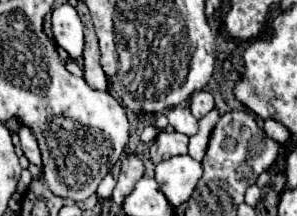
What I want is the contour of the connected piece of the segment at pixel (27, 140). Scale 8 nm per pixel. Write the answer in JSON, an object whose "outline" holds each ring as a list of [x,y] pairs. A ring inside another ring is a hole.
{"outline":[[[23,126],[19,130],[19,138],[21,138],[21,148],[23,148],[23,154],[27,156],[27,160],[35,166],[41,166],[41,152],[39,152],[39,146],[37,146],[33,132]]]}

